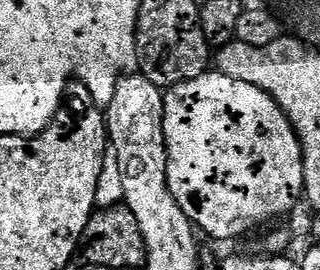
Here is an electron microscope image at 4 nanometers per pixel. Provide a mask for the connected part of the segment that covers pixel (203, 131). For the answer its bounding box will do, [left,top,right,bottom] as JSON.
[162,70,304,240]

